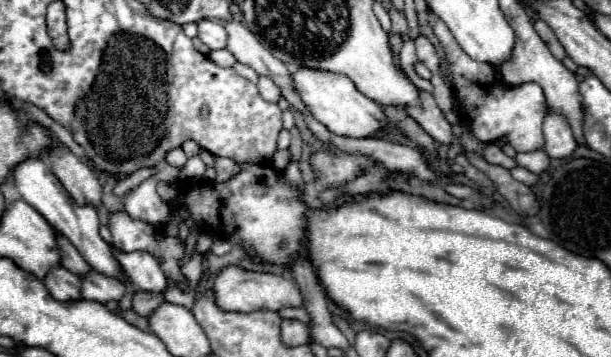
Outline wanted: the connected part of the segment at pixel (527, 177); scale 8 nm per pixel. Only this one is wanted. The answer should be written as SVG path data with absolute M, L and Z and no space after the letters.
M521 166L513 168L513 170L511 170L511 176L513 176L515 180L519 180L519 182L527 184L527 186L531 186L531 184L535 184L535 182L537 182L537 176L535 176L533 172L529 172L529 170L525 170L525 168L521 168Z

